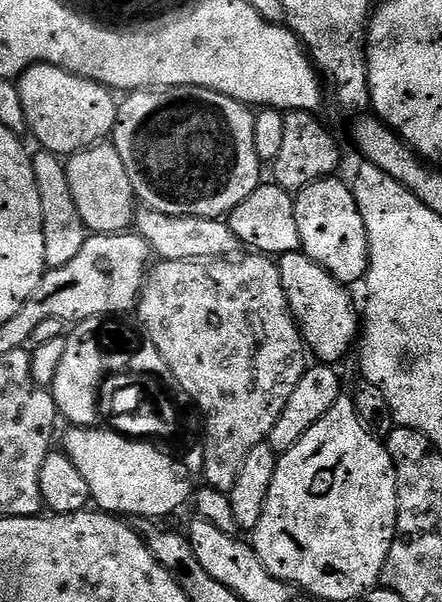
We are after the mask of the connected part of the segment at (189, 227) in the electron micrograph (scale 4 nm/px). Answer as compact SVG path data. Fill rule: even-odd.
M144 207L135 214L134 229L161 261L232 259L242 249L238 235L230 231L227 220L218 217L175 217Z

